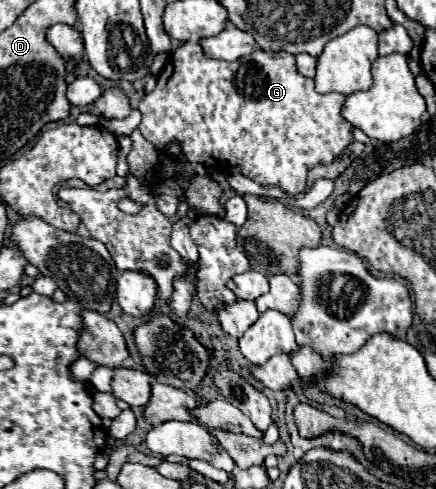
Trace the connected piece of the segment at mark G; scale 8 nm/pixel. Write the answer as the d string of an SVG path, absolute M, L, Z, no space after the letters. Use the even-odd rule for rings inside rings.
M182 43L176 51L170 53L162 73L158 75L158 83L154 87L154 91L146 93L146 97L140 101L138 109L142 113L142 121L138 125L140 133L158 149L174 139L178 139L182 143L182 151L186 155L186 159L190 163L202 163L204 167L218 171L222 175L230 175L230 173L240 173L260 185L278 185L280 189L284 189L288 195L298 195L306 189L306 175L312 167L316 165L330 165L336 157L342 155L342 151L354 141L352 139L352 125L348 121L344 121L342 117L342 107L344 107L346 97L342 93L316 93L314 89L314 79L310 77L300 77L300 73L296 73L296 59L290 53L274 53L274 51L262 51L262 49L254 49L248 57L240 57L236 61L222 61L222 59L214 59L214 57L206 57L204 49L200 49L198 43Z

